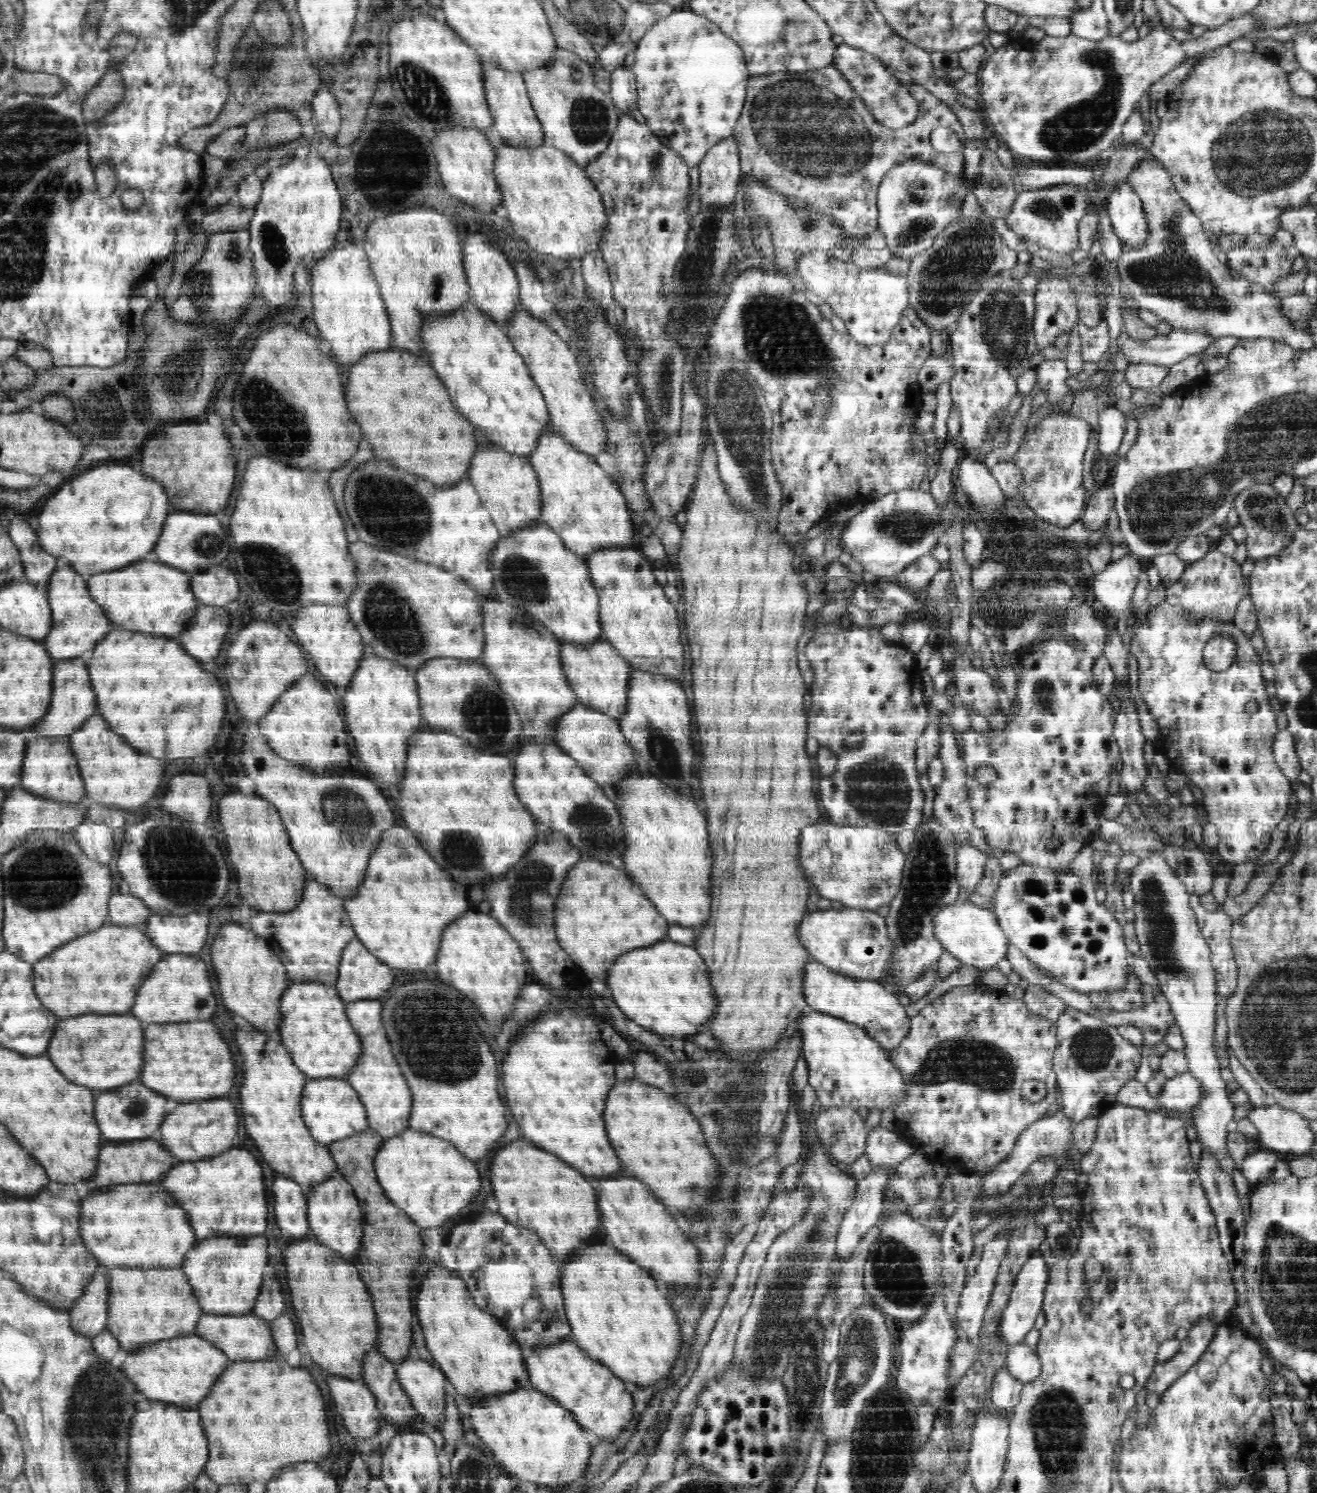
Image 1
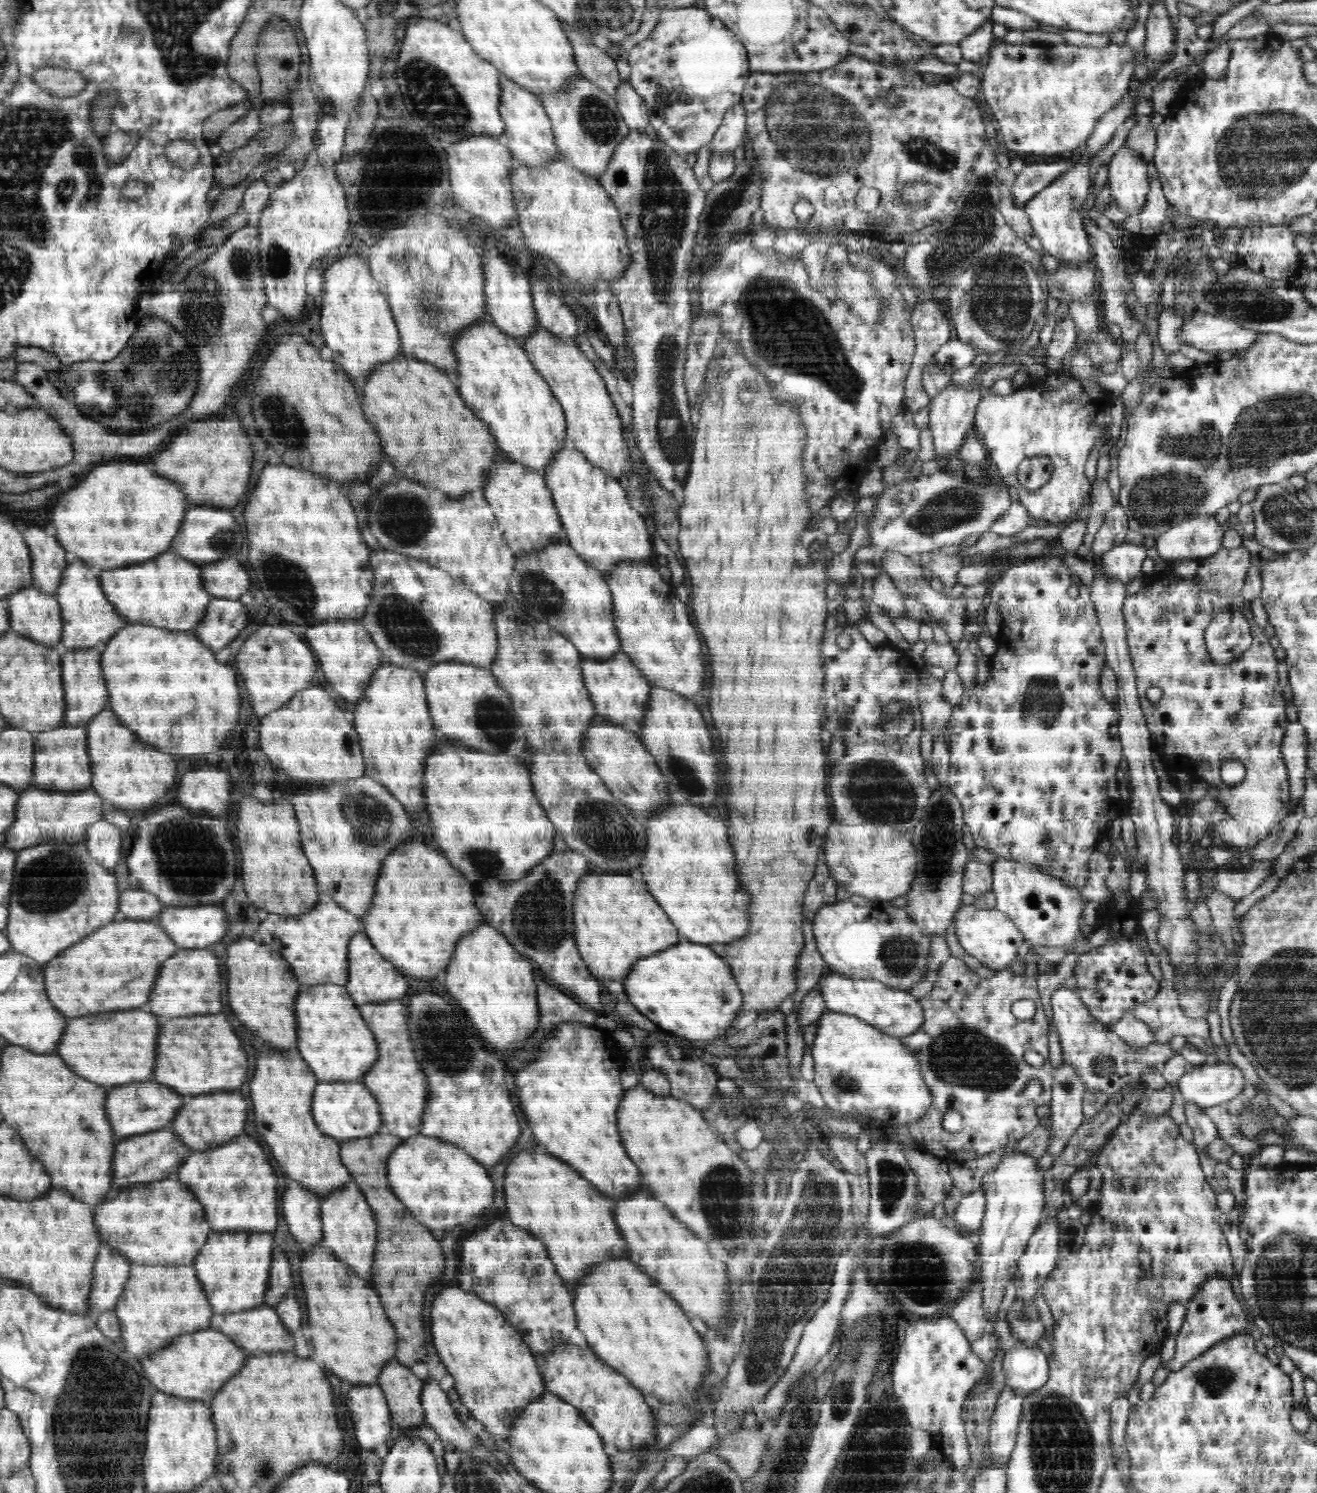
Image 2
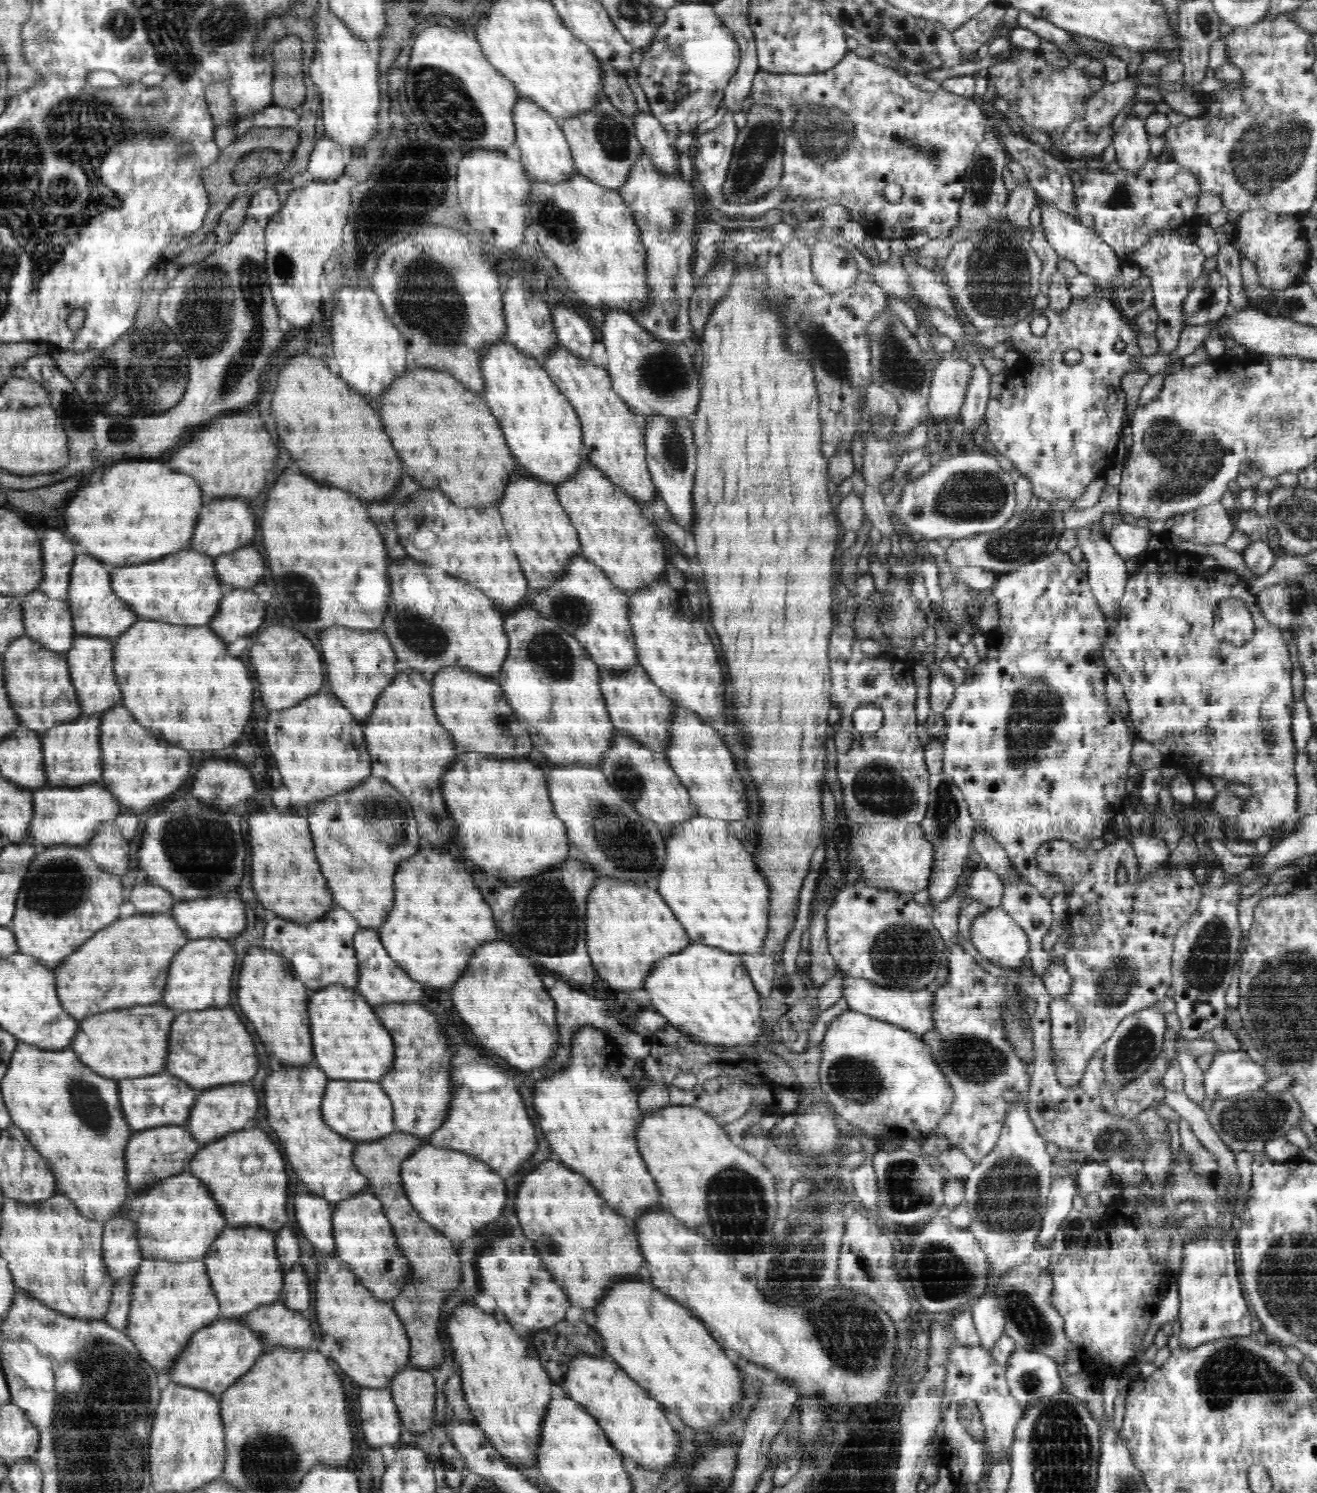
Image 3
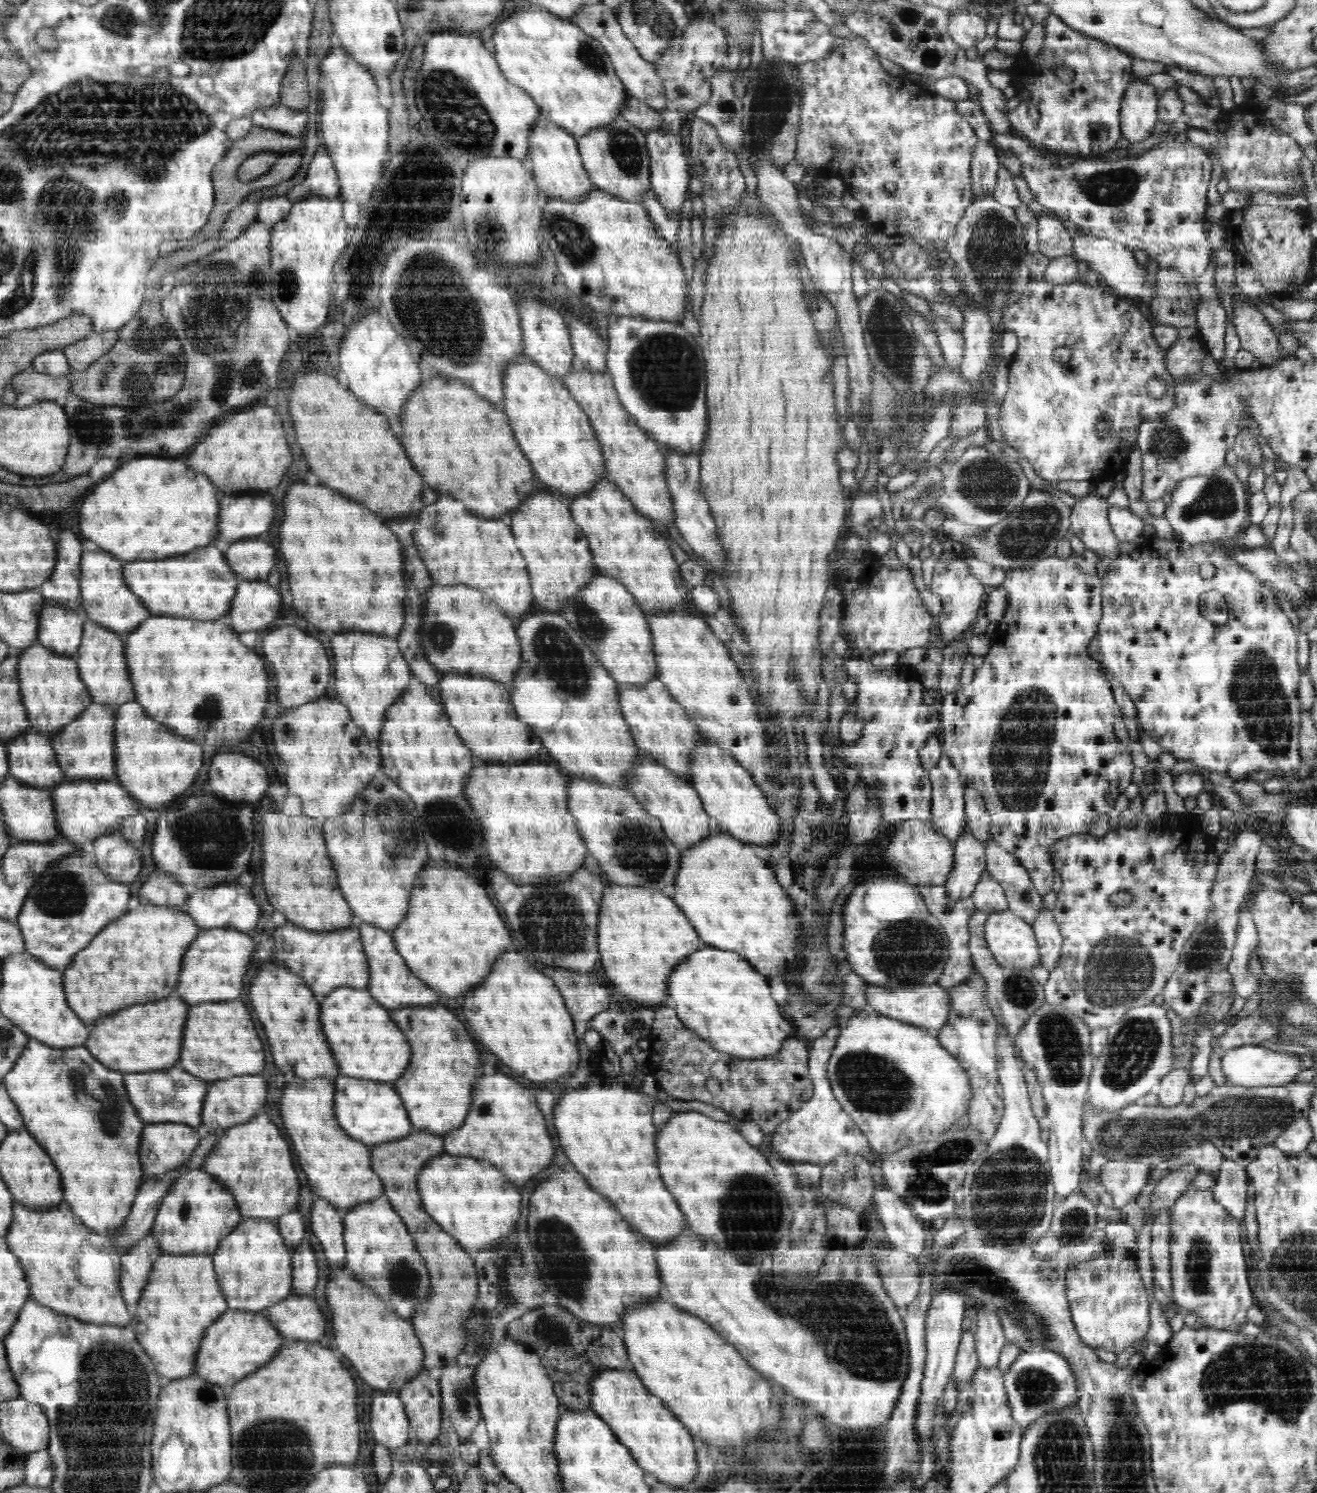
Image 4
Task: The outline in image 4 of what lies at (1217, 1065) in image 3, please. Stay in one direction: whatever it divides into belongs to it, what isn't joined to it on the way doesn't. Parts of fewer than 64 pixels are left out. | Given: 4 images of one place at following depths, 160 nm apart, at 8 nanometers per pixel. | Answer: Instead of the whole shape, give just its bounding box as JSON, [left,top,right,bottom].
[1221,1044,1300,1086]

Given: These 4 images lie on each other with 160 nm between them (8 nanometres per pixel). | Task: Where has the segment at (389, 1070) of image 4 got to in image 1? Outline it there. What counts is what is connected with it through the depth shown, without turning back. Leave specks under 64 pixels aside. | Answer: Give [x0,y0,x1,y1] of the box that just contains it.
[274,981,362,1079]

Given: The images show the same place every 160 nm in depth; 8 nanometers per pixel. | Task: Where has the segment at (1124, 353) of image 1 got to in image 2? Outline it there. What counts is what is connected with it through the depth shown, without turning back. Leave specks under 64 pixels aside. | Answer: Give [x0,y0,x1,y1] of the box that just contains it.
[1178,312,1262,358]

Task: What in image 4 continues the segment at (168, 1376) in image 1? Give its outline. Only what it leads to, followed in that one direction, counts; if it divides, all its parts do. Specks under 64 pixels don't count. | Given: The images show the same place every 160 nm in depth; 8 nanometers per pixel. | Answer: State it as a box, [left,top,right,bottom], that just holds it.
[193,1308,286,1390]

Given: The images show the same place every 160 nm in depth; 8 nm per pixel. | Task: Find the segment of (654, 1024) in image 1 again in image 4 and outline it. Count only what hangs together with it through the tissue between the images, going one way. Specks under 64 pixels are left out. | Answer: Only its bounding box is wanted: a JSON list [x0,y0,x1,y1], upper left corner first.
[664,948,792,1059]

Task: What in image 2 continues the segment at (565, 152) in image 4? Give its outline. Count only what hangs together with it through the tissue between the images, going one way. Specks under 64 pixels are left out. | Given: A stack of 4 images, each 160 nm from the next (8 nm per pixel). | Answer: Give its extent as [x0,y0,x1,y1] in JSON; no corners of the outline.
[500,78,560,167]

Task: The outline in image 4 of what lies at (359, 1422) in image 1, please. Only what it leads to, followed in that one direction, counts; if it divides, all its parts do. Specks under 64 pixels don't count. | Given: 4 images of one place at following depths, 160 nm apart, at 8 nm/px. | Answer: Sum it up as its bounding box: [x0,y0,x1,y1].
[370,1391,409,1449]

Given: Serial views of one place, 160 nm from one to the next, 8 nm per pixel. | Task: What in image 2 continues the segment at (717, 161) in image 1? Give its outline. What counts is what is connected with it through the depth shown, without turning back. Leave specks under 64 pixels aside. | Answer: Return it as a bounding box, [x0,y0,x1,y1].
[710,104,747,156]

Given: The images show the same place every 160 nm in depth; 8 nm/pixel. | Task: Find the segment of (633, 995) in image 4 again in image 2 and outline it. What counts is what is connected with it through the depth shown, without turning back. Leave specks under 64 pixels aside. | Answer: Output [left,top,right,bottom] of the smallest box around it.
[574,870,681,983]

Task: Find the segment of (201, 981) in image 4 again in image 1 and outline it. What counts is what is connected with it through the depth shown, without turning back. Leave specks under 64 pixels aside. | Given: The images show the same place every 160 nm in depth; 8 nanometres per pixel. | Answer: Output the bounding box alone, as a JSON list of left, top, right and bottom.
[134,954,216,1022]

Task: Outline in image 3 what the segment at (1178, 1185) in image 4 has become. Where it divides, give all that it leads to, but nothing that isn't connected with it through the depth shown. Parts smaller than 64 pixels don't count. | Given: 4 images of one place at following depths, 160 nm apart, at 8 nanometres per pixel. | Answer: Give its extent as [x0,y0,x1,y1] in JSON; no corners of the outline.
[1179,1119,1219,1178]

